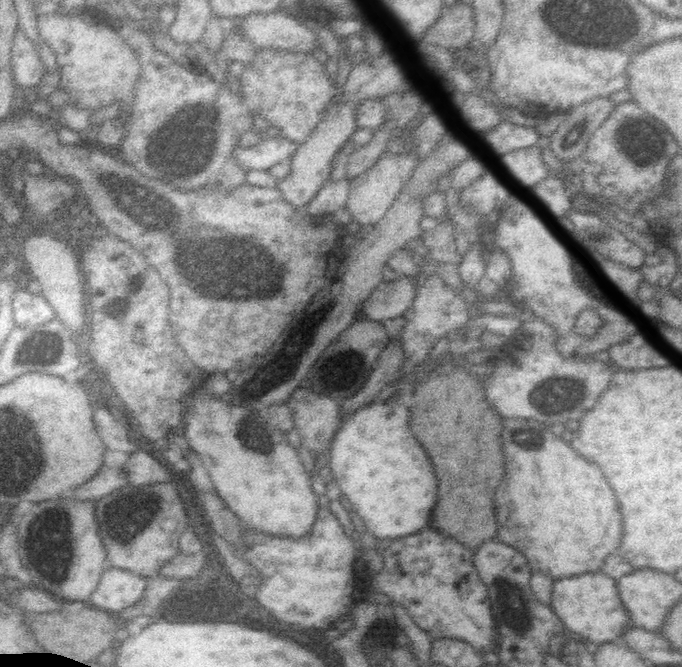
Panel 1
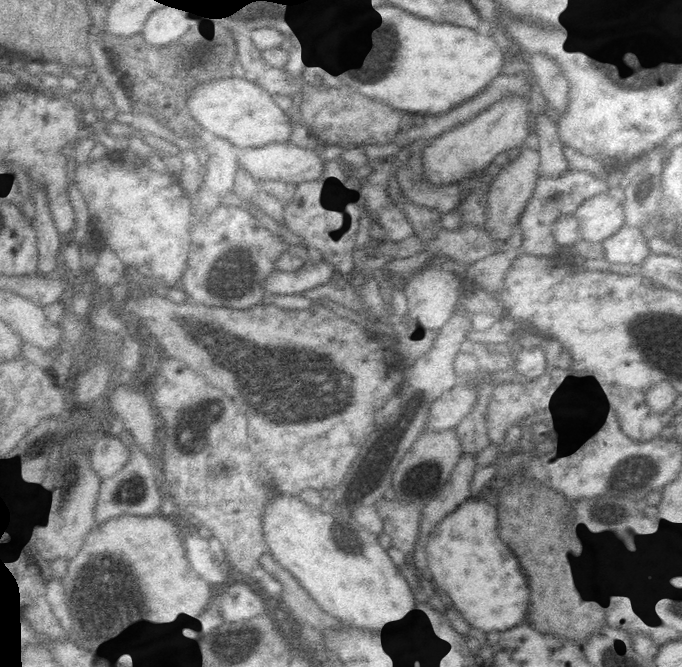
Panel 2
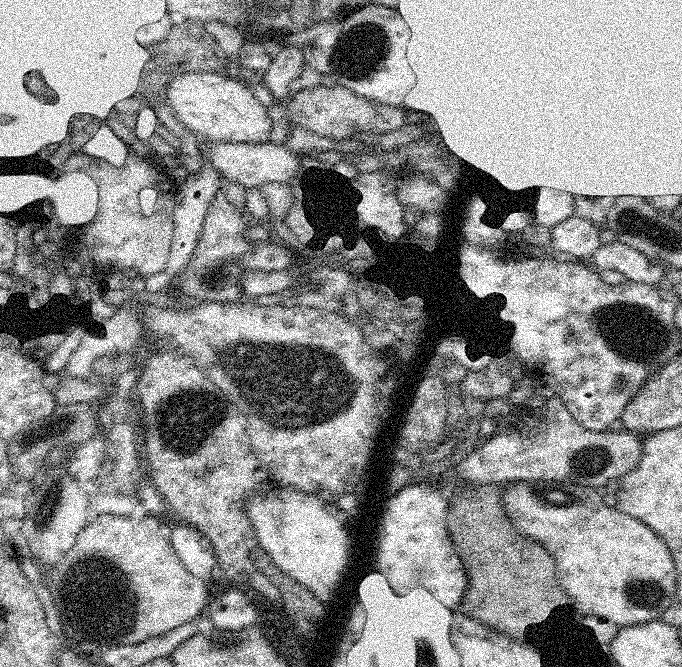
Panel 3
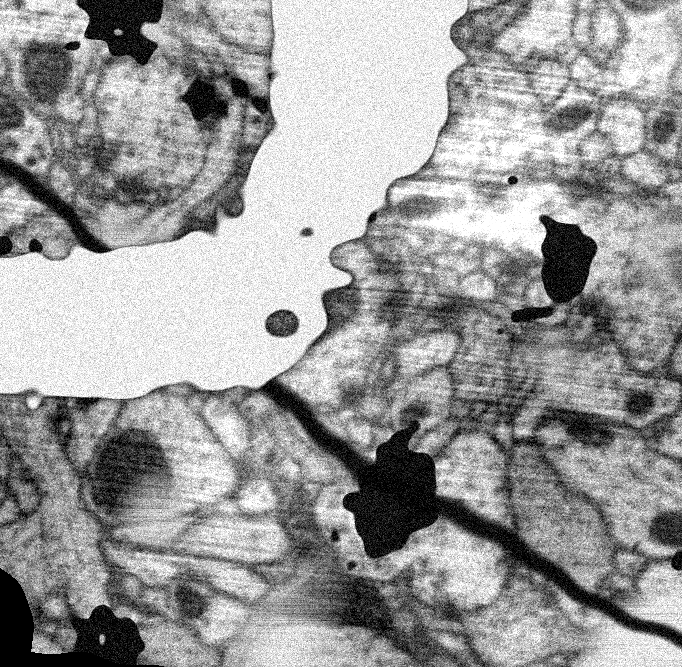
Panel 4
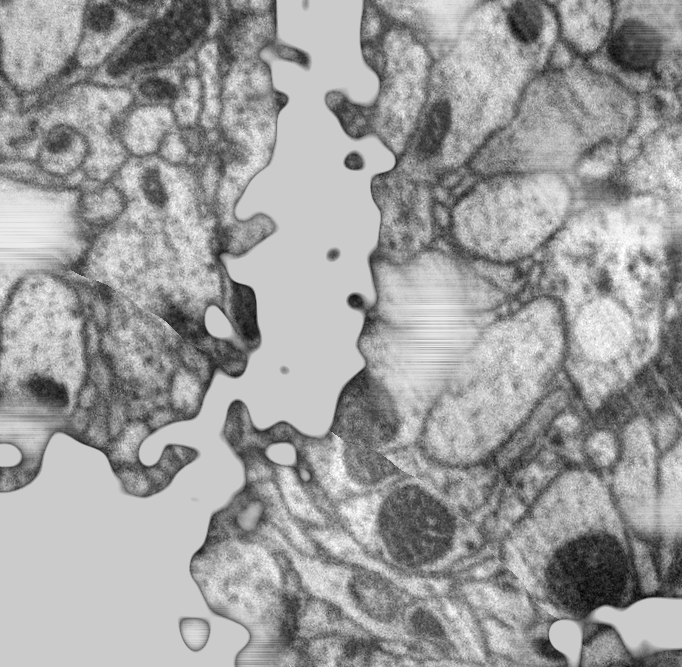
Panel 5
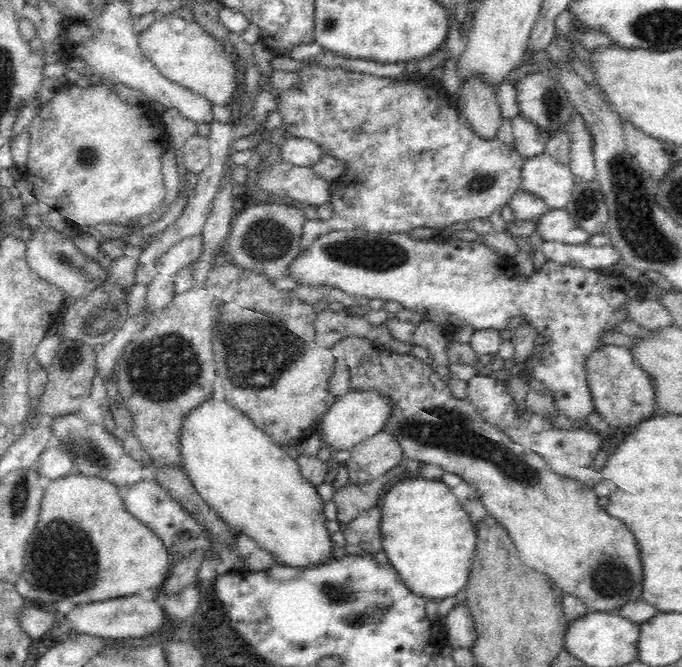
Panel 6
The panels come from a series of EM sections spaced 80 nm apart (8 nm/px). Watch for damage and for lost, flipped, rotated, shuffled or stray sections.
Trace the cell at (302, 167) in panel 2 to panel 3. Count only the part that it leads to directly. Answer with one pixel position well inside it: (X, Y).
(253, 164)

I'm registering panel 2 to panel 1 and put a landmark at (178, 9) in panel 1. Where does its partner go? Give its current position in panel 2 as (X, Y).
(206, 146)

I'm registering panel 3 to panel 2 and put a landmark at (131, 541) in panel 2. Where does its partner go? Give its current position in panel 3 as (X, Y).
(121, 538)

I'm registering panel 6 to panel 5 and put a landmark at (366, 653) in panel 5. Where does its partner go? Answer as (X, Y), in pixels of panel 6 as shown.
(46, 299)

